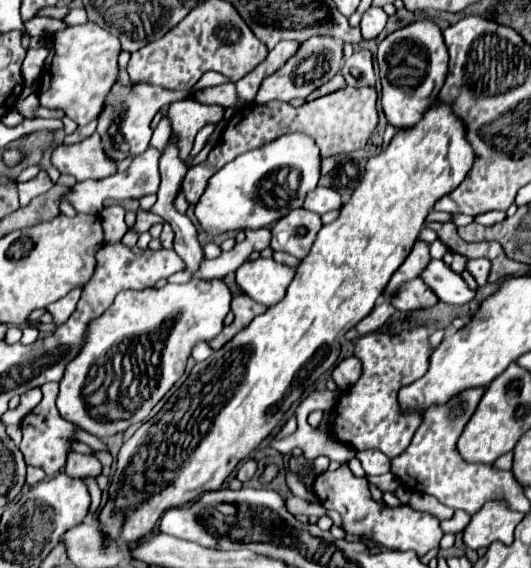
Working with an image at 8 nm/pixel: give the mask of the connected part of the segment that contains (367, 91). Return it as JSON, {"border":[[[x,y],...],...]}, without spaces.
{"border":[[[346,87],[344,91],[320,97],[316,101],[308,101],[300,107],[292,107],[290,103],[284,103],[284,101],[272,101],[272,103],[264,103],[264,105],[258,105],[258,103],[246,105],[230,119],[230,123],[226,125],[226,129],[220,135],[218,145],[212,147],[208,159],[204,163],[188,169],[188,175],[182,183],[186,201],[190,205],[196,205],[208,185],[208,179],[218,169],[222,169],[228,161],[236,159],[238,155],[252,151],[256,147],[262,147],[264,143],[268,143],[284,133],[300,131],[300,133],[310,135],[316,141],[316,145],[320,147],[322,157],[330,157],[330,155],[348,153],[348,151],[356,151],[356,149],[364,147],[370,133],[376,129],[376,125],[378,125],[378,111],[376,111],[374,87],[362,87],[362,89]]]}

